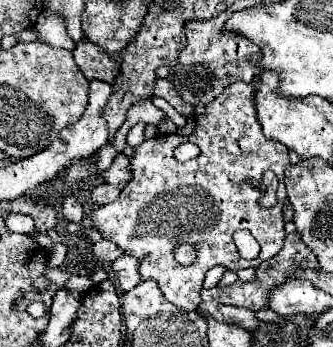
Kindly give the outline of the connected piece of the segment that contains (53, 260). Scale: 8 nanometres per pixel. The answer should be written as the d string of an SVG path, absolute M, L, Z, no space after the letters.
M56 243L51 248L48 258L48 267L61 266L67 254L67 247L61 243Z

